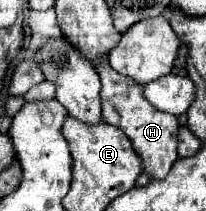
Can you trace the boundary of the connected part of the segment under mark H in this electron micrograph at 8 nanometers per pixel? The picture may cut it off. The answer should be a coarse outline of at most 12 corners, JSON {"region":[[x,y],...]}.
{"region":[[99,59],[103,121],[125,131],[145,173],[163,179],[179,121],[143,85]]}

